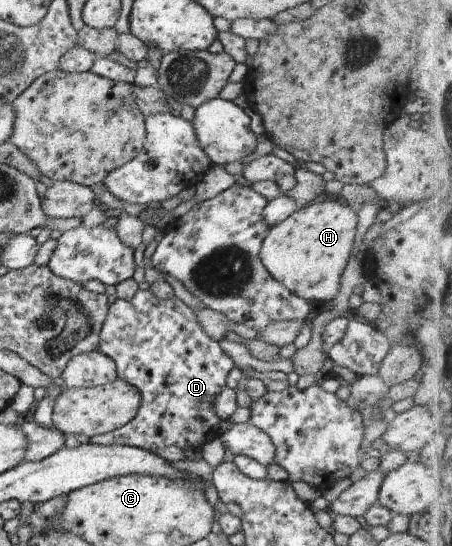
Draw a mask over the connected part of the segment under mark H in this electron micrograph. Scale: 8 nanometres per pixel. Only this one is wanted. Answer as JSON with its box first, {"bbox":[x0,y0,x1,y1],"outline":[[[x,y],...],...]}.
{"bbox":[259,201,357,303],"outline":[[[325,201],[297,209],[288,218],[273,225],[261,243],[259,258],[269,274],[283,283],[291,292],[310,303],[330,301],[339,292],[341,274],[347,266],[355,242],[357,214],[352,208],[336,201]]]}

